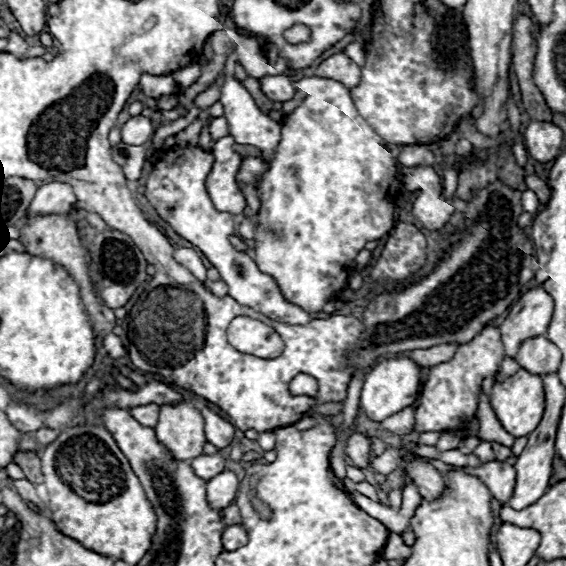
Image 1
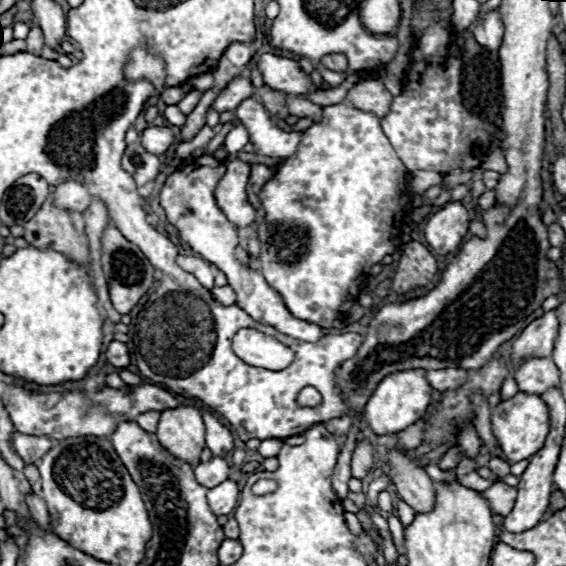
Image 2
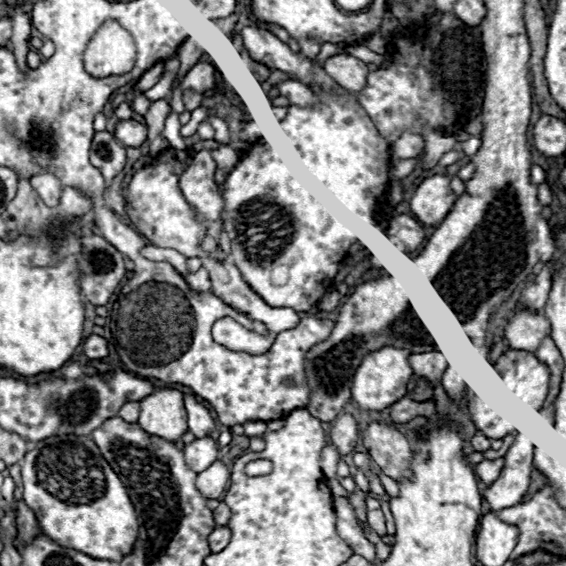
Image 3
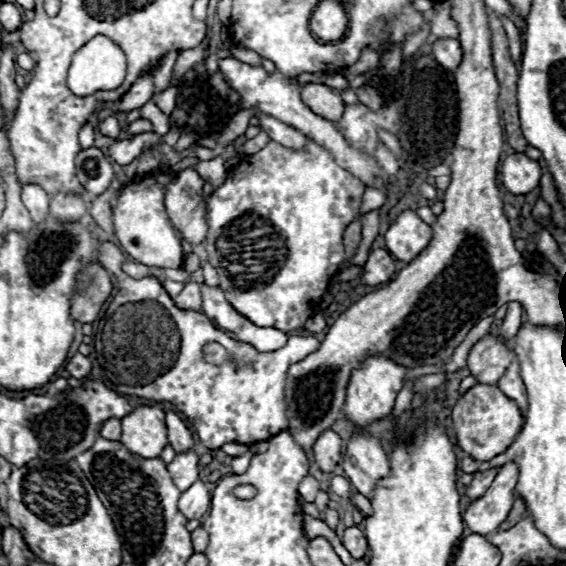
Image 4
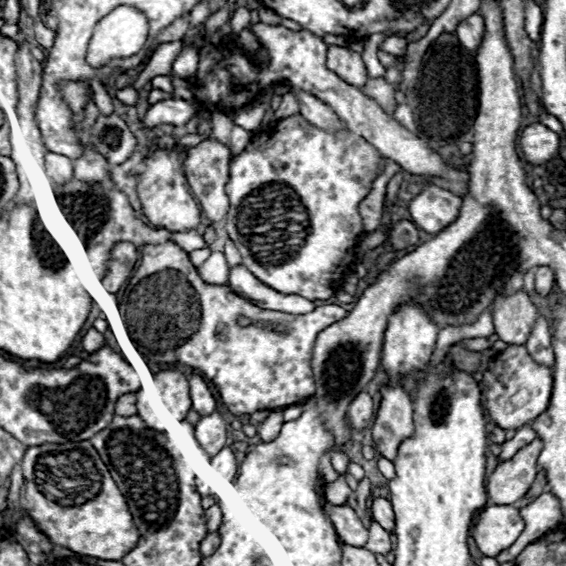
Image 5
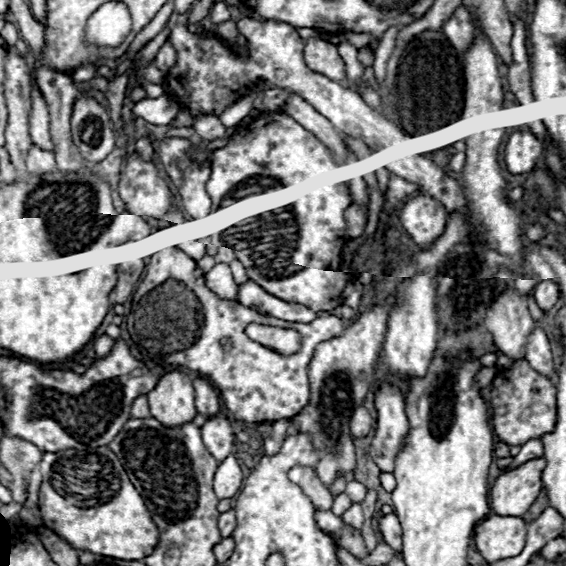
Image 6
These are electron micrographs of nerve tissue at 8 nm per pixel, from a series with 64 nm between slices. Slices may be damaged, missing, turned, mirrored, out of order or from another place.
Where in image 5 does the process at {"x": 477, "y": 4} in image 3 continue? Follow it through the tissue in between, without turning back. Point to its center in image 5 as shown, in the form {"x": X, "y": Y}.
{"x": 470, "y": 31}

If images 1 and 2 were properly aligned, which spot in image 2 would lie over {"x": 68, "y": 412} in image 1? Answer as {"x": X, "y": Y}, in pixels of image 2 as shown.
{"x": 72, "y": 417}

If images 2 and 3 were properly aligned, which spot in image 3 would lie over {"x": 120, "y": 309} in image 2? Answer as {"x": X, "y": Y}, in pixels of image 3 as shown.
{"x": 97, "y": 302}

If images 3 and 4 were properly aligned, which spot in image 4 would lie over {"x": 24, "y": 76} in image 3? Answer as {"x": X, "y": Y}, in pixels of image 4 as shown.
{"x": 11, "y": 96}

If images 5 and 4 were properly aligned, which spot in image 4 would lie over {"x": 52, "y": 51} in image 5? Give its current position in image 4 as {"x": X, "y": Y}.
{"x": 33, "y": 76}

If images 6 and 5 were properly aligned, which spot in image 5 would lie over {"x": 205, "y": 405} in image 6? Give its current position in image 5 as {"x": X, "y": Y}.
{"x": 198, "y": 395}

